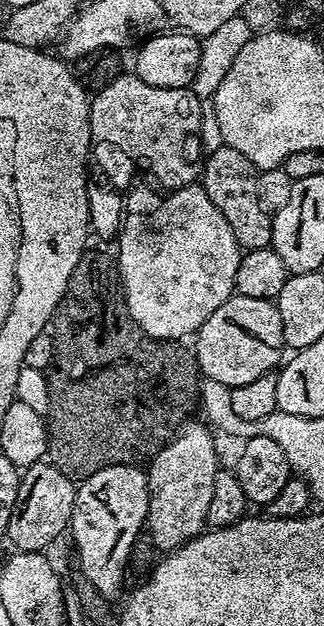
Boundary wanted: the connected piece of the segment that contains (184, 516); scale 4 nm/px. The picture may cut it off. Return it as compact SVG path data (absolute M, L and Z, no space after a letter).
M188 422L175 433L174 438L157 455L150 457L146 465L149 506L145 528L148 533L151 531L151 540L160 548L160 553L174 552L182 544L187 544L194 536L204 531L209 514L209 502L213 498L213 482L221 470L219 456L215 453L214 438L216 439L212 429L206 423Z

